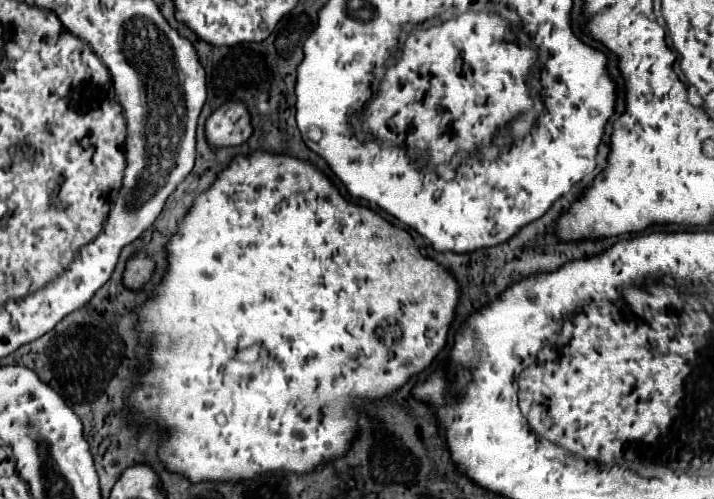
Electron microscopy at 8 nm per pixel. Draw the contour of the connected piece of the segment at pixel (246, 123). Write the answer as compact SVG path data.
M242 102L220 106L206 122L206 138L212 146L240 146L252 134L250 114Z

